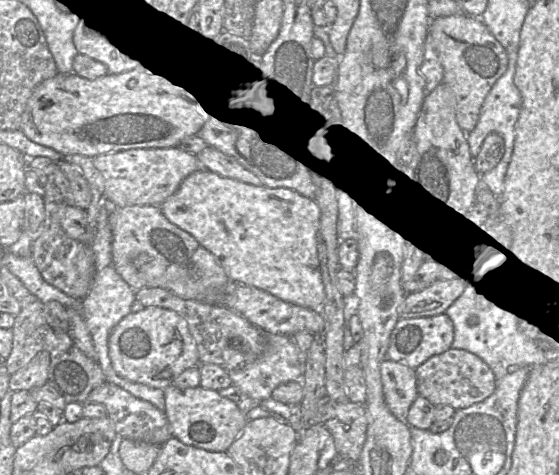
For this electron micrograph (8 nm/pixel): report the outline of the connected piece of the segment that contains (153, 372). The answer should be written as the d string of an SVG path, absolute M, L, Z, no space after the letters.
M150 306L123 318L109 337L109 357L115 372L130 381L165 389L186 369L200 364L187 321L176 311Z

